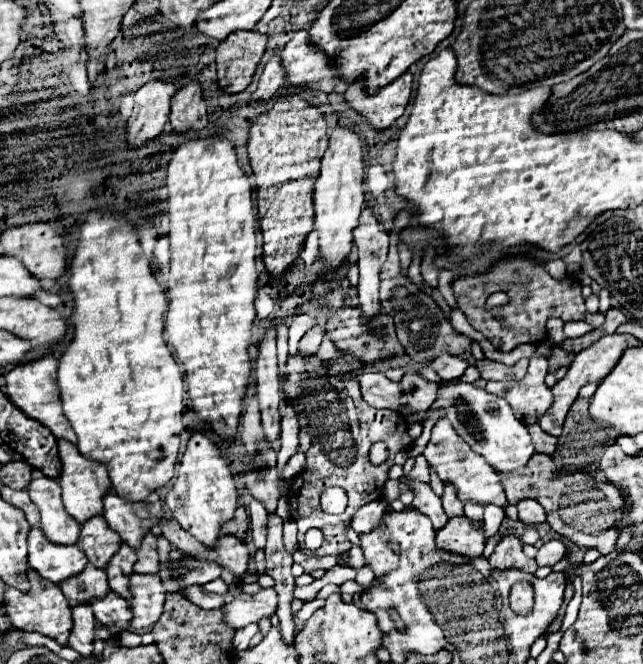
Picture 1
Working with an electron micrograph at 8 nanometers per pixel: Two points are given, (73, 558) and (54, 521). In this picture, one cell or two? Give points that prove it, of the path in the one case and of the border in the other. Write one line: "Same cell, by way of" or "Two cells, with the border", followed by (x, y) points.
Two cells, with the border (39, 527), (42, 530), (42, 533), (44, 533), (44, 535), (48, 538), (48, 541), (51, 541), (56, 545), (76, 544)

